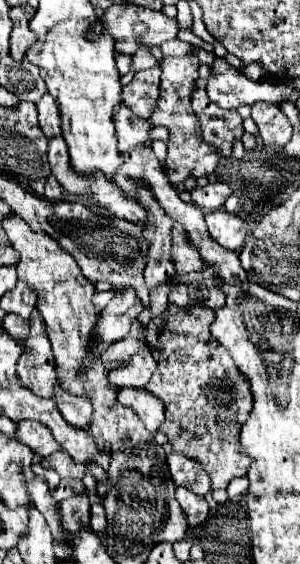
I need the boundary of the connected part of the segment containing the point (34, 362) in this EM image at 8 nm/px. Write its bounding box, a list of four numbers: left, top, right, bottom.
[18,309,56,397]

